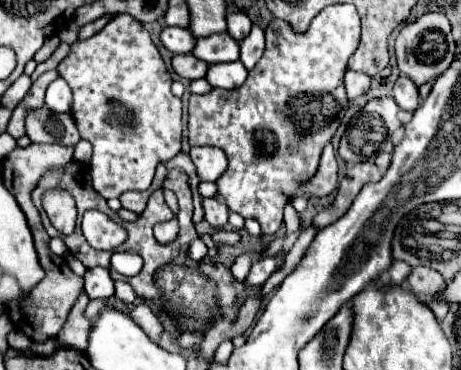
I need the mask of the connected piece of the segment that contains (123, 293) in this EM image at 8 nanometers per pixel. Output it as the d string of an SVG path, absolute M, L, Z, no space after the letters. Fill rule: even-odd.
M115 282L115 296L127 304L135 300L135 290L127 282Z

